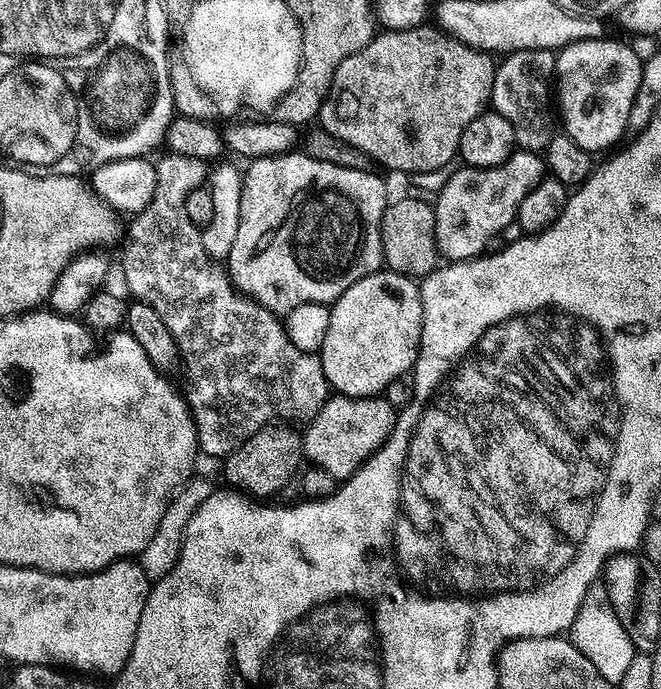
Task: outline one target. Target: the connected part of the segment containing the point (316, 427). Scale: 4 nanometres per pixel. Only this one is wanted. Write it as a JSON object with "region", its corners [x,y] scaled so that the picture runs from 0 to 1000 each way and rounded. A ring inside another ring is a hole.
{"region":[[[513,572],[504,573],[487,591],[481,595],[481,601],[470,605],[472,617],[466,621],[466,628],[458,628],[458,660],[477,678],[496,684],[508,698],[519,700],[528,691],[534,691],[540,682],[561,662],[567,662],[569,656],[593,634],[593,626],[599,621],[599,607],[602,598],[593,589],[590,582],[575,575],[517,575]]]}

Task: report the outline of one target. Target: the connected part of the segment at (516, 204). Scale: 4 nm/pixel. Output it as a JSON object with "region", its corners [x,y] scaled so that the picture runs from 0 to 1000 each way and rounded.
{"region":[[[782,218],[766,234],[746,244],[711,244],[696,241],[696,245],[672,267],[672,274],[657,289],[660,306],[660,358],[679,379],[713,377],[731,367],[741,345],[758,340],[762,329],[779,321],[784,305],[790,299],[790,287],[808,276],[818,261],[825,260],[826,239],[821,225],[814,221]]]}

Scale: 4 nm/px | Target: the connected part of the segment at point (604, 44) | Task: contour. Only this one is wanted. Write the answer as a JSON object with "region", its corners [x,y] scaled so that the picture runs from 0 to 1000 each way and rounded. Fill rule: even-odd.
{"region":[[[876,58],[859,64],[855,70],[841,75],[841,109],[838,112],[838,139],[844,147],[844,168],[850,176],[852,190],[880,218],[897,224],[918,222],[930,216],[944,192],[952,190],[950,173],[953,171],[953,154],[959,154],[959,142],[965,136],[965,125],[971,119],[971,102],[974,100],[964,78],[959,78],[955,62],[938,58]]]}

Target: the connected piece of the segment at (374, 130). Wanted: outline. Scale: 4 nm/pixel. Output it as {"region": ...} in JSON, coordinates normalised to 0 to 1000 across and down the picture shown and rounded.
{"region":[[[637,38],[632,41],[602,41],[598,44],[581,44],[563,54],[563,60],[542,78],[530,78],[502,115],[502,129],[498,131],[490,151],[484,155],[481,180],[486,180],[499,196],[508,203],[516,203],[520,209],[528,209],[533,215],[540,215],[545,221],[552,221],[563,232],[570,232],[581,244],[589,244],[593,250],[660,250],[664,244],[672,244],[685,231],[691,231],[699,194],[717,171],[723,171],[726,164],[740,155],[744,142],[744,126],[750,112],[752,89],[740,77],[726,74],[725,70],[705,67],[696,58],[690,58],[676,46],[667,46],[664,39]]]}

